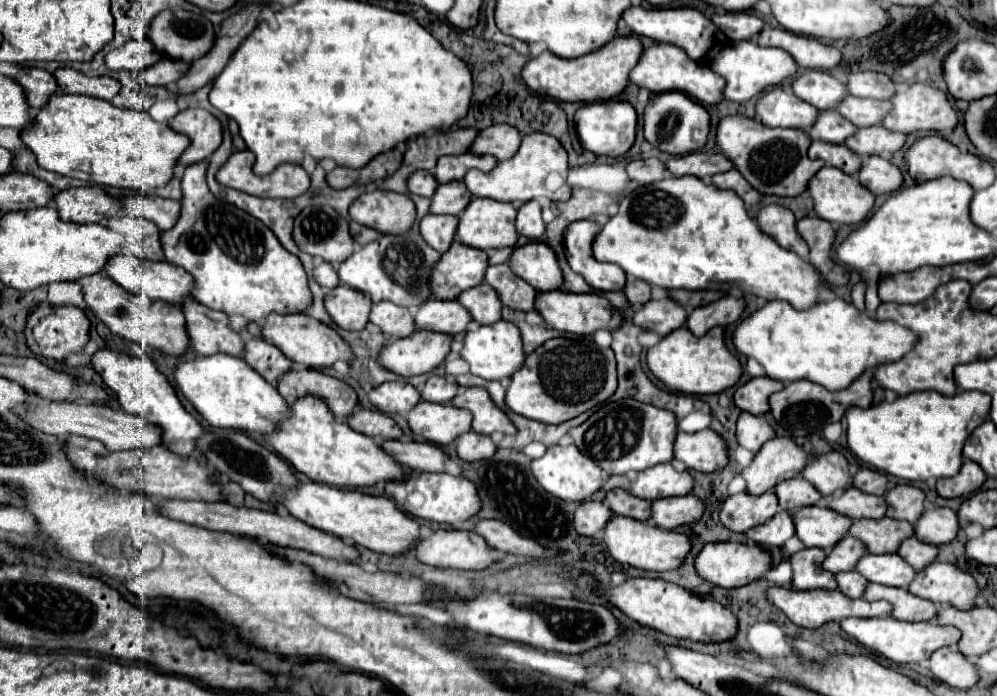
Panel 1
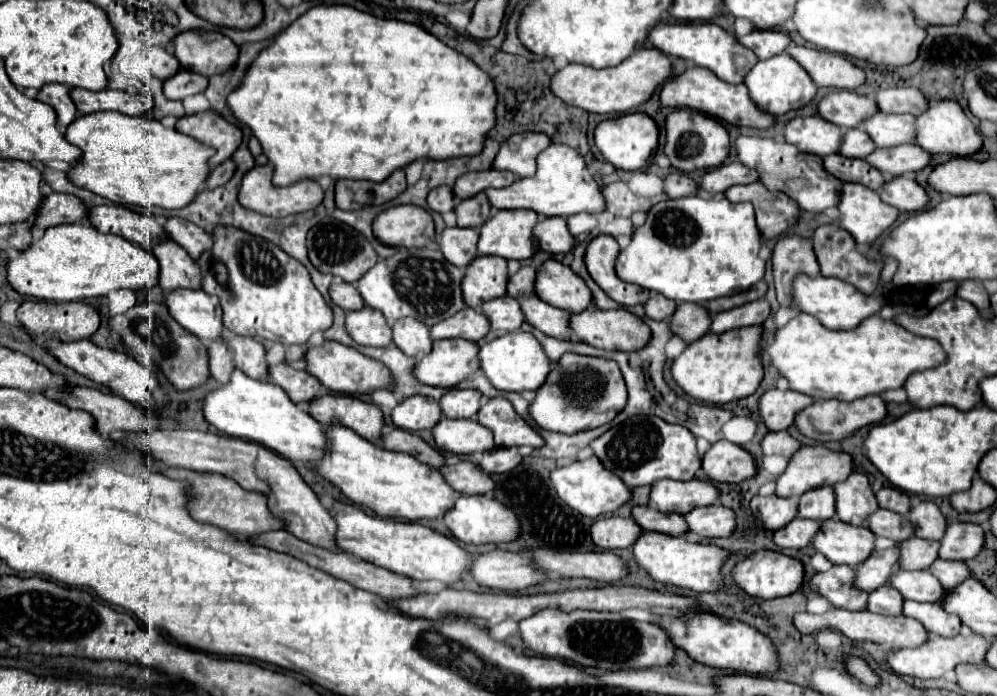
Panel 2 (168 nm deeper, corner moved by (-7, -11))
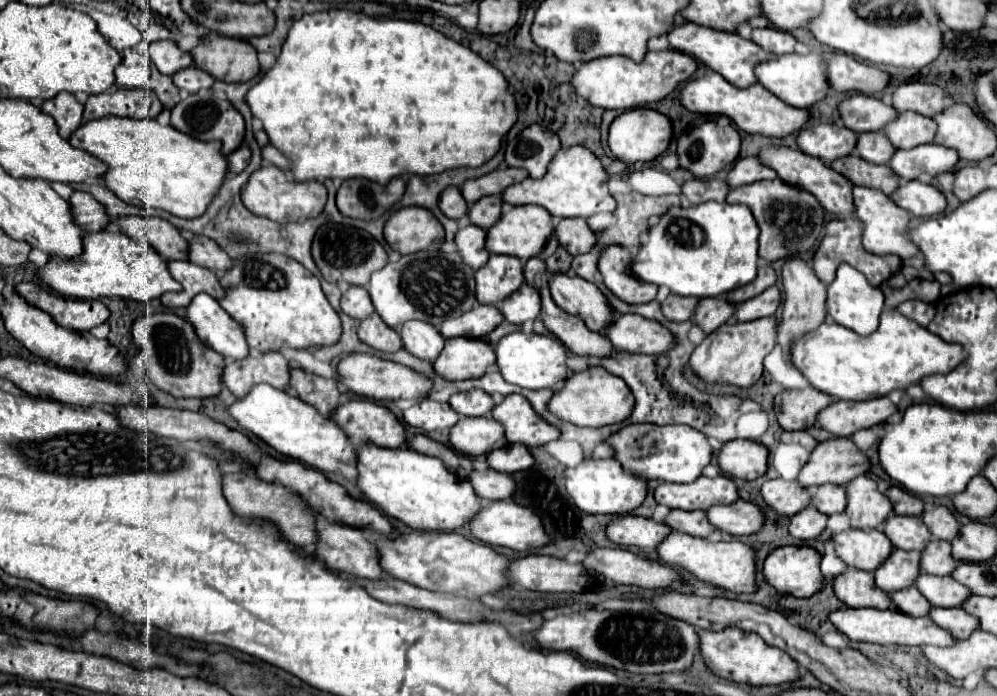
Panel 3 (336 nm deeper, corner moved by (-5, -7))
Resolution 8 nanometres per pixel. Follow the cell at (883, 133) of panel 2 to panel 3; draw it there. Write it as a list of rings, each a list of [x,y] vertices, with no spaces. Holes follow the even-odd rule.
[[[900,112],[896,120],[882,128],[882,132],[888,136],[894,148],[914,148],[934,140],[936,124],[932,118],[914,112]]]

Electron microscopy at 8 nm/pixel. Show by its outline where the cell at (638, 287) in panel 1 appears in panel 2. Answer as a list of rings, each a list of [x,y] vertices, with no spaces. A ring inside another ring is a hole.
[[[652,292],[650,300],[644,304],[644,310],[652,320],[668,320],[676,312],[676,306],[678,304],[674,300],[668,300],[666,296]]]

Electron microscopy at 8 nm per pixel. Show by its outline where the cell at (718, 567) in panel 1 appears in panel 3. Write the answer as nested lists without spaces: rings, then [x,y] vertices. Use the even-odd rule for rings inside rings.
[[[782,546],[764,560],[764,580],[782,594],[808,598],[822,588],[820,554],[810,546]]]

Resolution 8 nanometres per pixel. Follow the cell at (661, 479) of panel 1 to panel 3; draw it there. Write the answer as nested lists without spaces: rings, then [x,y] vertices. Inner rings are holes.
[[[700,476],[690,484],[670,484],[662,482],[654,490],[658,504],[680,510],[706,510],[716,504],[732,504],[738,500],[736,484],[728,476],[706,478]]]

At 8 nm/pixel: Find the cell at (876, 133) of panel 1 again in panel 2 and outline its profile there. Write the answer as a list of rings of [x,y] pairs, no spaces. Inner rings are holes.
[[[902,144],[896,148],[878,148],[872,152],[866,162],[878,168],[886,180],[904,176],[904,174],[914,174],[924,170],[932,160],[932,154],[920,148],[918,144]]]

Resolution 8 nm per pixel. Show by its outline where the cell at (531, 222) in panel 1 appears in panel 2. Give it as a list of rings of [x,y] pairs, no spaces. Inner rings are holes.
[[[546,218],[540,220],[534,228],[538,246],[550,254],[566,254],[574,248],[576,238],[568,230],[568,224],[564,218]]]

